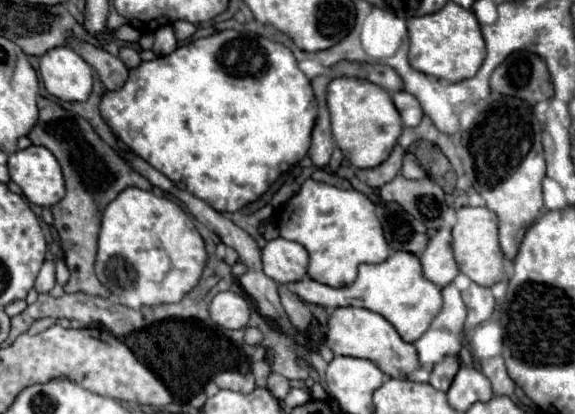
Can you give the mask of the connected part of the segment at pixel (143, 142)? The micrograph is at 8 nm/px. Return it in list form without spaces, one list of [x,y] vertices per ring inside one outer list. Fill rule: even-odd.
[[[220,31],[204,39],[194,39],[178,49],[174,49],[170,55],[158,57],[156,61],[142,61],[138,69],[130,69],[130,77],[118,91],[106,91],[100,103],[100,113],[106,117],[110,129],[116,133],[116,137],[138,157],[148,161],[154,169],[164,173],[174,183],[184,183],[186,191],[190,191],[194,197],[202,199],[206,205],[214,207],[220,213],[226,211],[240,211],[244,205],[256,201],[260,195],[264,195],[270,187],[270,183],[282,173],[288,171],[290,165],[302,161],[310,149],[310,135],[318,117],[318,103],[314,97],[314,91],[310,87],[310,79],[298,69],[298,63],[292,55],[292,51],[276,41],[270,41],[260,35],[240,33],[240,31]]]

